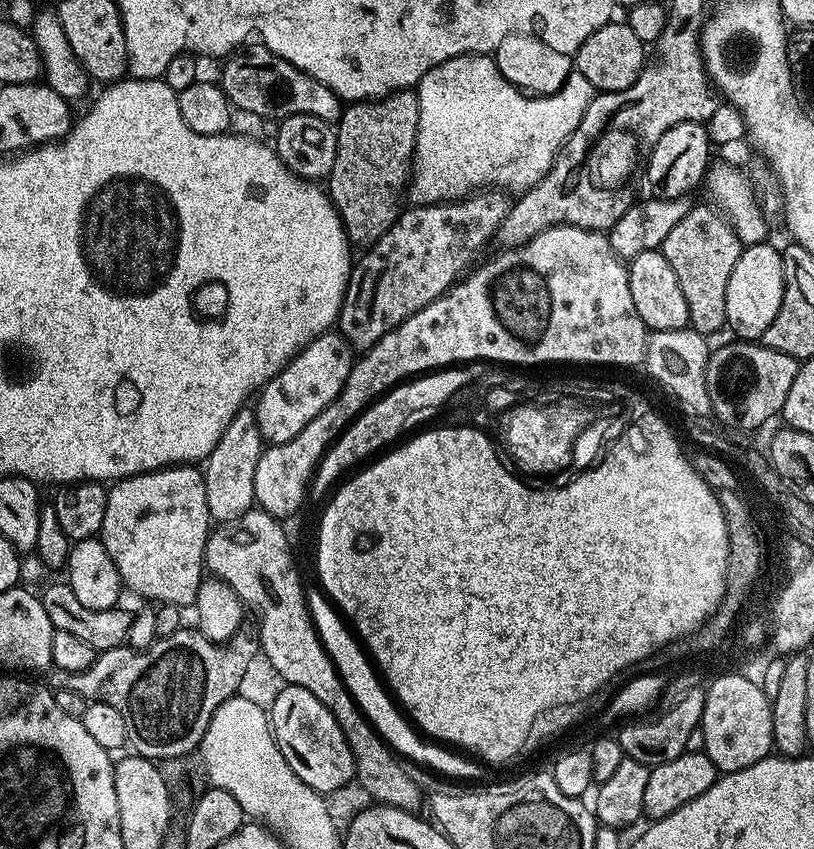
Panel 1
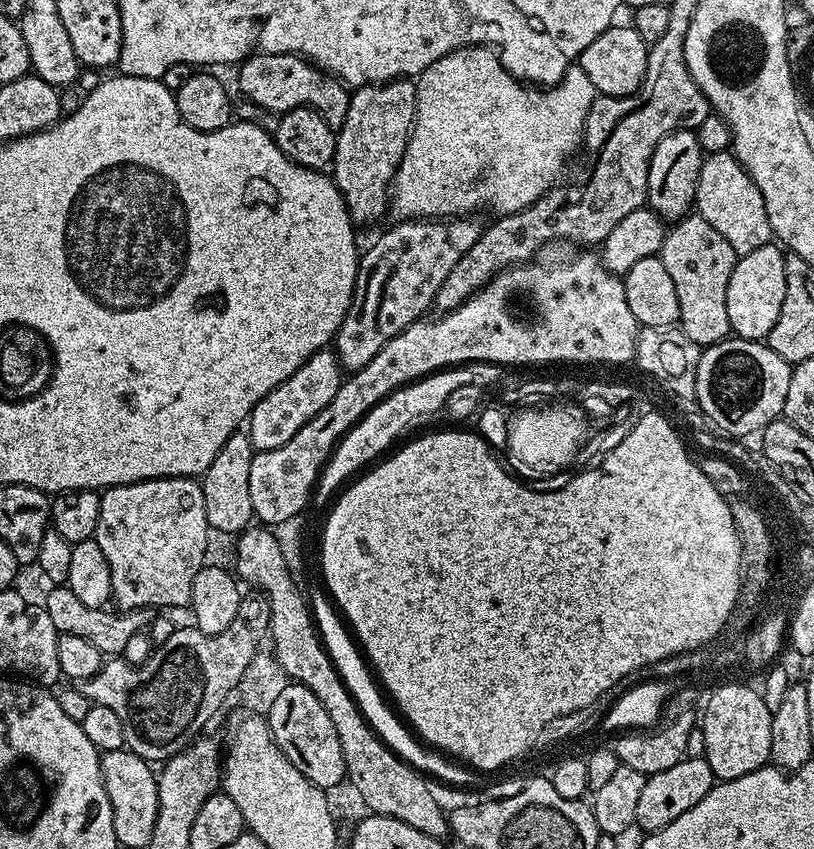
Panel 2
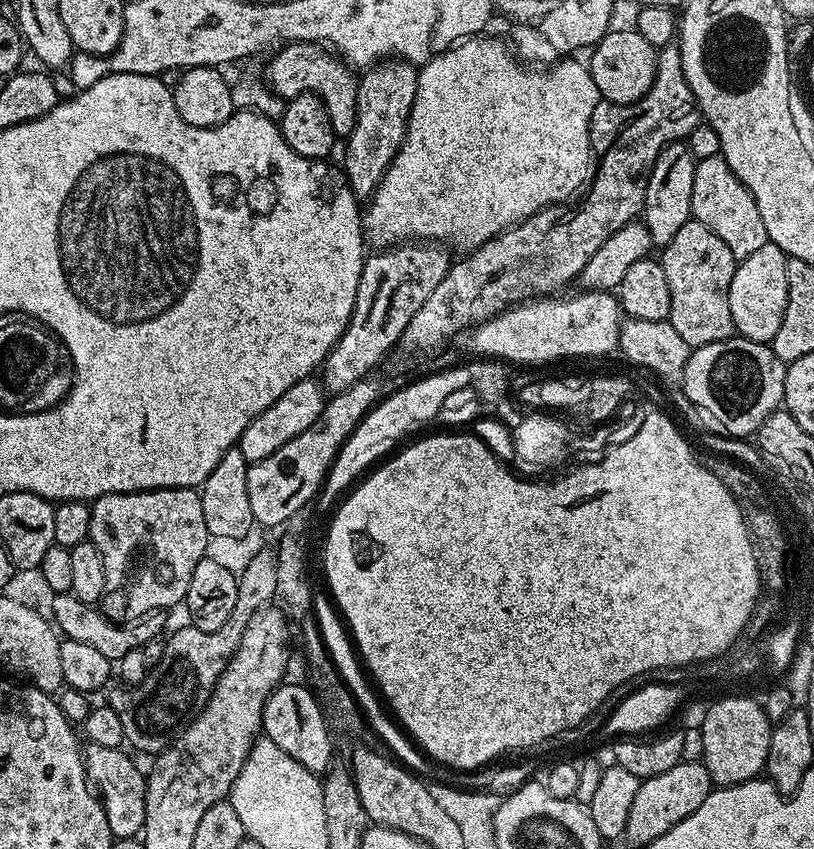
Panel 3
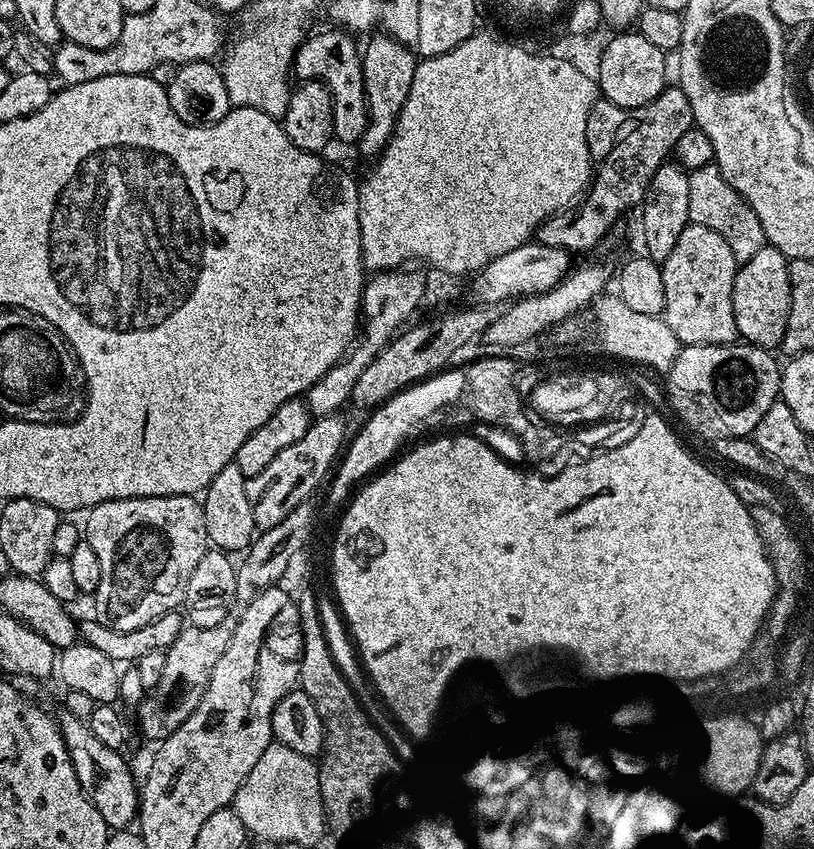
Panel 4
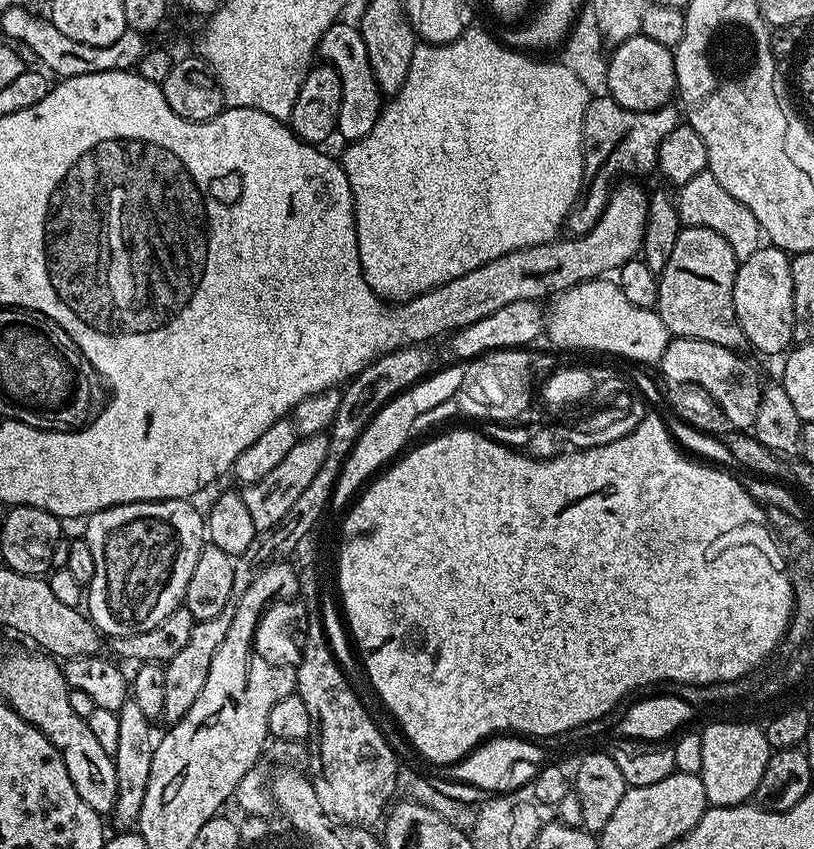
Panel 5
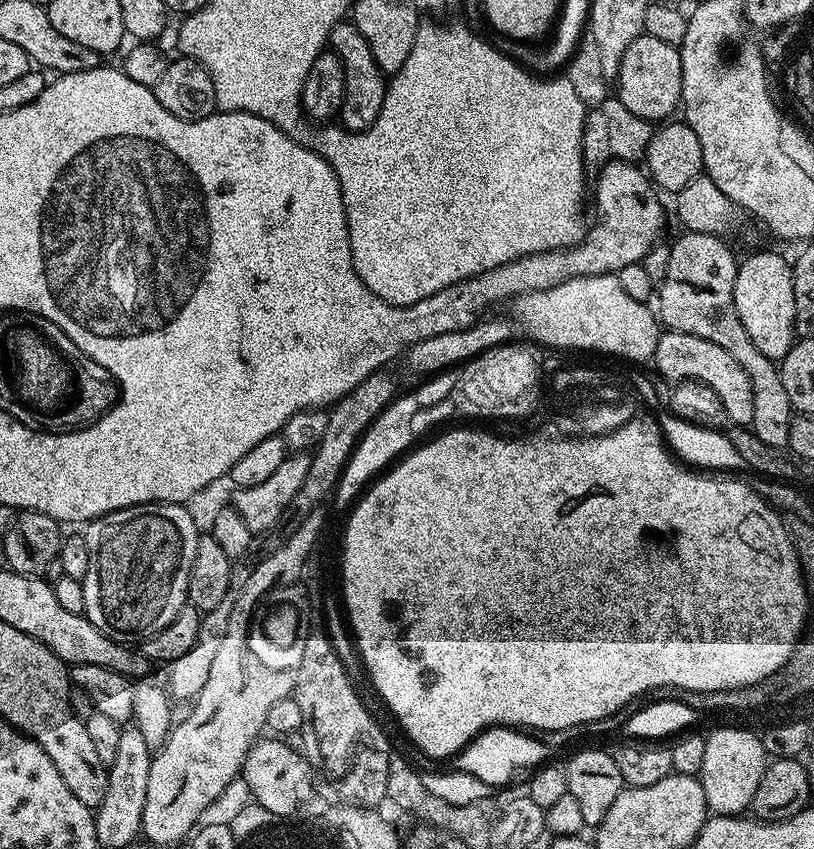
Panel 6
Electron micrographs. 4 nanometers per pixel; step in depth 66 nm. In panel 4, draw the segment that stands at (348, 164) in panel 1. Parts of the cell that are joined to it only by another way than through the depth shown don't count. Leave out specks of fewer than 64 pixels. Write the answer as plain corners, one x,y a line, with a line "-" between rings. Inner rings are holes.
373,35
371,37
373,40
368,45
365,43
362,48
364,85
366,86
366,102
368,103
368,125
366,126
366,134
362,134
360,139
358,151
369,158
379,156
392,137
398,114
410,94
410,82
414,82
414,70
418,63
418,56
413,49
405,47
393,36
376,35

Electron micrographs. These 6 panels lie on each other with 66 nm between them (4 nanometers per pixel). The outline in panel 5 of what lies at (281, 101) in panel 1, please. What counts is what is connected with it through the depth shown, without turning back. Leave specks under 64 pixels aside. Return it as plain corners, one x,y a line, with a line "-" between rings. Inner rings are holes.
337,22
330,25
326,34
322,34
318,56
325,64
329,64
338,74
342,82
342,106
338,110
336,132
344,142
361,140
374,126
380,117
382,93
374,78
374,70
370,66
370,54
366,54
366,42
362,42
362,34
355,23

